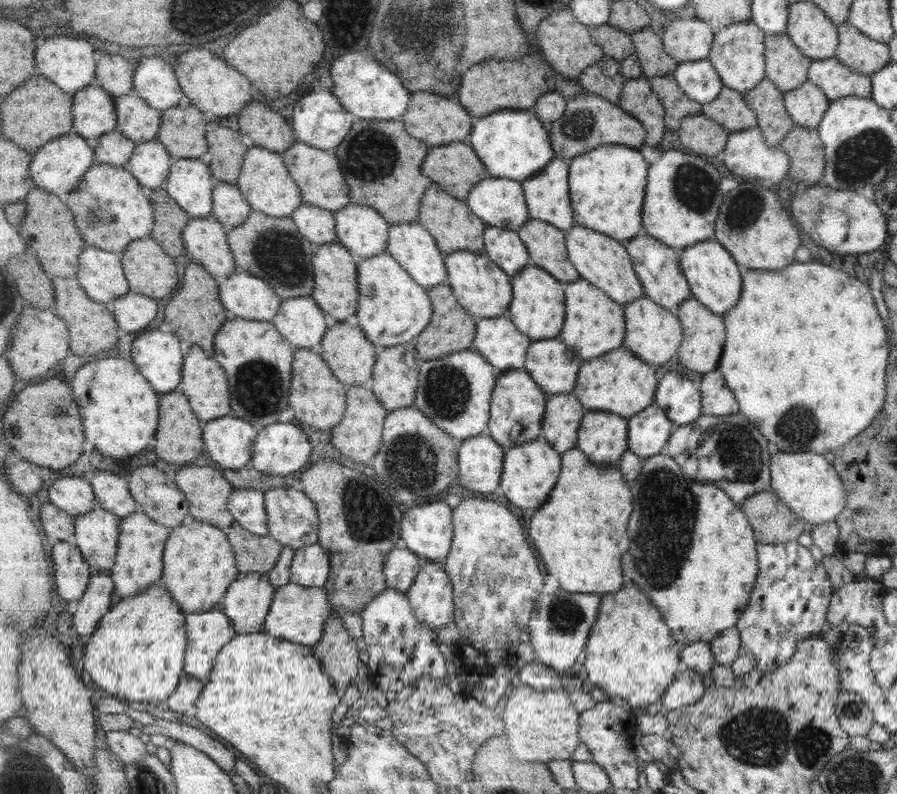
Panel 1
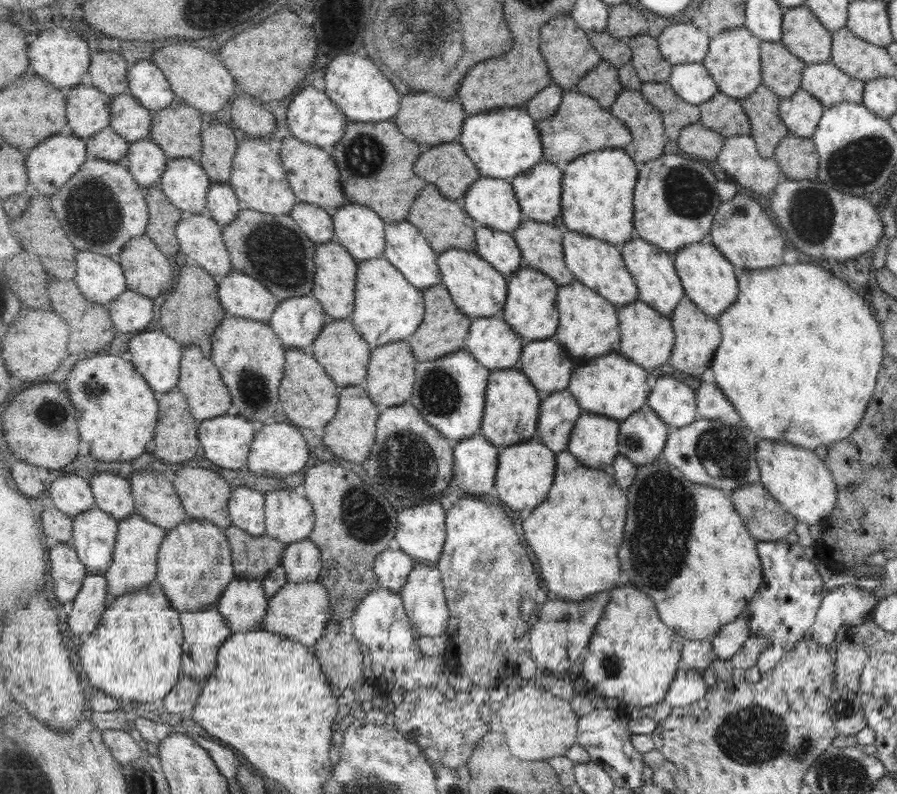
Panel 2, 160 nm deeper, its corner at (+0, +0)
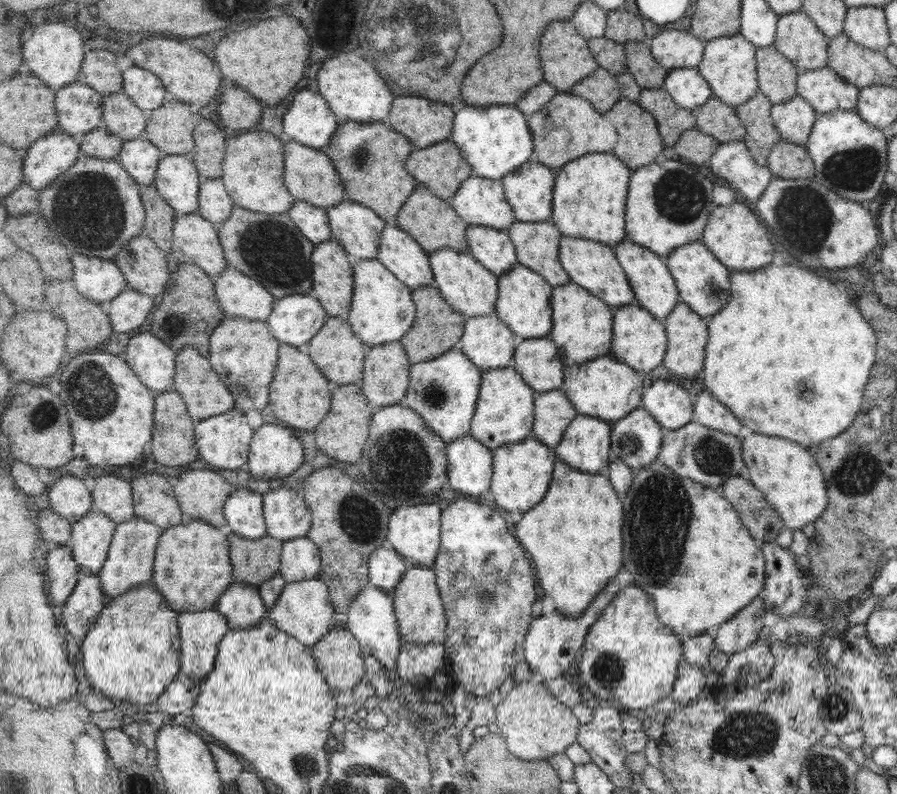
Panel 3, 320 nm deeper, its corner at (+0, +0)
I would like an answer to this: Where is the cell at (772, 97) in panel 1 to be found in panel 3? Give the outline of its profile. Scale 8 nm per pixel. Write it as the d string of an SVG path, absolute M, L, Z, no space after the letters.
M759 90L749 102L736 107L748 131L744 138L745 144L761 166L769 165L770 153L781 135L772 119L773 105L768 95Z

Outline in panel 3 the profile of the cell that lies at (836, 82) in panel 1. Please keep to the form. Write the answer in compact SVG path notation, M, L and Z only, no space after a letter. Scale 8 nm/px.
M827 66L807 70L796 77L796 94L807 99L818 116L833 110L853 109L858 92L858 87L845 82Z

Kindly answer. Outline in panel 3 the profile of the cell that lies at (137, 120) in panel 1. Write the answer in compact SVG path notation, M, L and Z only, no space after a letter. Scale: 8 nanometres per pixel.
M125 92L104 96L103 127L125 141L143 138L149 113Z

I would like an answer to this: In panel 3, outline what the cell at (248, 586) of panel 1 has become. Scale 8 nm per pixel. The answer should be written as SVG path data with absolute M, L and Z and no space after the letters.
M237 580L221 595L216 610L228 618L235 630L257 627L269 611L258 586Z

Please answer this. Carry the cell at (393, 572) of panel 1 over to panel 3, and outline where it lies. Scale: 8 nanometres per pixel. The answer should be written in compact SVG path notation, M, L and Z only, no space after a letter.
M389 548L378 549L369 561L371 584L383 590L395 589L407 570L405 560L405 556L399 551Z

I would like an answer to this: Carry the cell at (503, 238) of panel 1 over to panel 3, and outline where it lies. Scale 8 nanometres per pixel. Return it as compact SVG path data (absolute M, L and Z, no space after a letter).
M471 225L467 230L469 254L484 263L493 274L508 273L518 262L517 249L508 231Z

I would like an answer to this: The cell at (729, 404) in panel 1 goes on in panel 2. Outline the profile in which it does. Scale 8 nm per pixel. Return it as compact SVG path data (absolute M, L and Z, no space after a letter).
M707 369L700 380L700 387L697 389L699 418L729 425L743 424L741 415L717 384L714 371Z

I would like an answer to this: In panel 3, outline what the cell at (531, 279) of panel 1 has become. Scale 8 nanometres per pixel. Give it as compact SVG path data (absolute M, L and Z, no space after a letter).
M517 263L500 277L500 297L495 313L507 323L519 340L547 337L553 328L552 296L554 286L535 270Z

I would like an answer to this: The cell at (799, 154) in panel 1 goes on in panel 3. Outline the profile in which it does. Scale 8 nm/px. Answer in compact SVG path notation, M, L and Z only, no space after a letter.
M779 140L772 148L768 164L779 178L812 180L815 177L812 157L804 145Z

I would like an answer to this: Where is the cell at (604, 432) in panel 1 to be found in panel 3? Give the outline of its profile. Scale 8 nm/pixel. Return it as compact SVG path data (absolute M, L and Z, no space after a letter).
M579 413L555 451L558 458L579 471L610 477L612 436L612 422Z

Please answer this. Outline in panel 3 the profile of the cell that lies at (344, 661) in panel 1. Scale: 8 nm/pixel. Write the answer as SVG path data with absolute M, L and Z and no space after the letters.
M333 620L329 634L311 646L312 653L334 691L351 690L365 676L365 652L354 634L345 628L347 623Z

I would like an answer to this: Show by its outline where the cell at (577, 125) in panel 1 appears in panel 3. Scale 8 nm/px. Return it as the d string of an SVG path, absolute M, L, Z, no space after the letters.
M558 92L539 112L528 113L527 119L529 126L532 127L535 146L535 158L541 163L552 167L555 174L558 174L560 168L571 162L572 160L583 157L584 155L610 152L616 148L620 141L620 135L616 126L609 122L605 115L593 106L589 99L573 94L572 92Z

